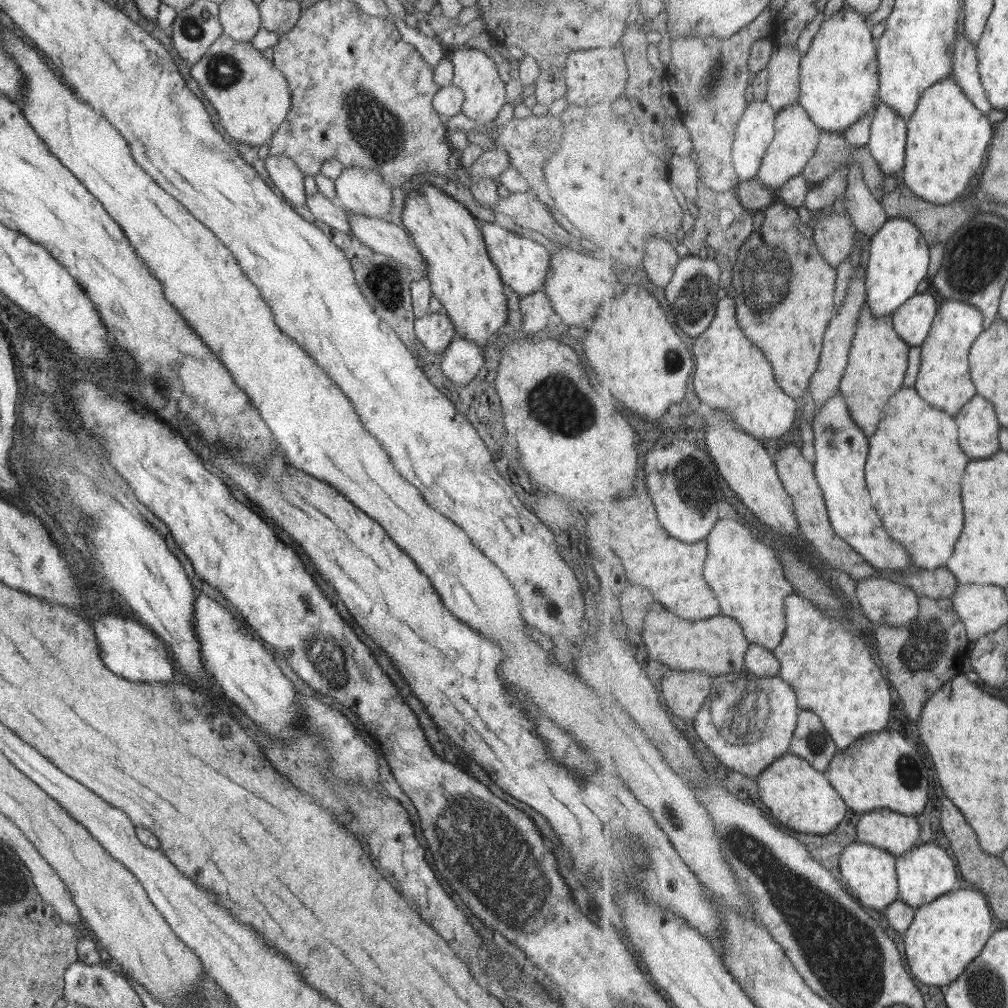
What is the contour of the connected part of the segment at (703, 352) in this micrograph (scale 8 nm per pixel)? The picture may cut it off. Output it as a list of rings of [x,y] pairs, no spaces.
[[[727,296],[721,301],[720,313],[712,328],[695,341],[693,350],[699,361],[695,388],[710,406],[730,412],[740,428],[762,440],[782,438],[794,428],[800,404],[780,384],[776,368],[766,352],[746,335],[736,298]]]

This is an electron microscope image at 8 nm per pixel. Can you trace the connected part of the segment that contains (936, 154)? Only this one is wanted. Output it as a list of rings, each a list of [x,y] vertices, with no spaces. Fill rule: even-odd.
[[[956,78],[946,79],[928,89],[916,114],[909,119],[908,164],[904,182],[920,196],[946,204],[968,192],[988,163],[997,136],[994,122],[988,118]]]

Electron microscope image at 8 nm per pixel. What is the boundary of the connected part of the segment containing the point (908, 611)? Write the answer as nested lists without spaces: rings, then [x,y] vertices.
[[[886,576],[860,581],[858,598],[868,618],[877,626],[908,626],[921,614],[918,590]]]

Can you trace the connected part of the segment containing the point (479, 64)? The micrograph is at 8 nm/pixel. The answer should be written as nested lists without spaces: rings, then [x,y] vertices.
[[[468,46],[449,51],[447,57],[453,62],[453,84],[461,88],[464,94],[461,113],[480,124],[496,119],[507,100],[505,83],[500,78],[494,60],[482,49],[472,49]]]

